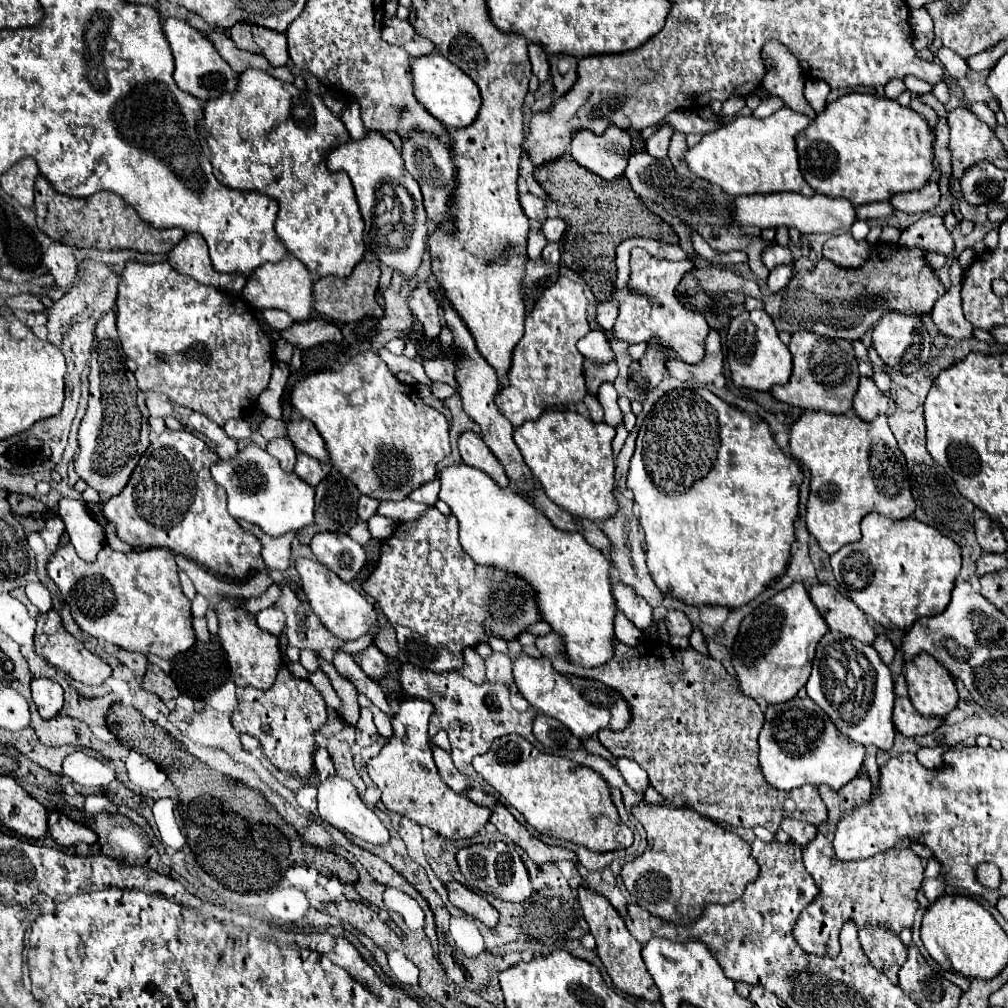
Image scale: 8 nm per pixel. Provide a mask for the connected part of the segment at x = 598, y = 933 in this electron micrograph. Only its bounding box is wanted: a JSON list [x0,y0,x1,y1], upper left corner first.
[579,887,659,1003]

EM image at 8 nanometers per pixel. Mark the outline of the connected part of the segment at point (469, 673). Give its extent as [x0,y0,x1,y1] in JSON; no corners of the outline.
[463,647,485,683]

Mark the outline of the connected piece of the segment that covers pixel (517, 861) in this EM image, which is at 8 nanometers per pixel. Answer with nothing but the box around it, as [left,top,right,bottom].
[455,843,531,903]

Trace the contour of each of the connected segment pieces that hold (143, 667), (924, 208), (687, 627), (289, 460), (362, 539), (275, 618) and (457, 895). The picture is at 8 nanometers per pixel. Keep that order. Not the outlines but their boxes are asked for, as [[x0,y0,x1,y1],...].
[[113,647,149,677],[889,183,939,213],[665,611,693,637],[267,437,295,471],[349,521,371,545],[257,607,285,637],[447,881,499,929]]

